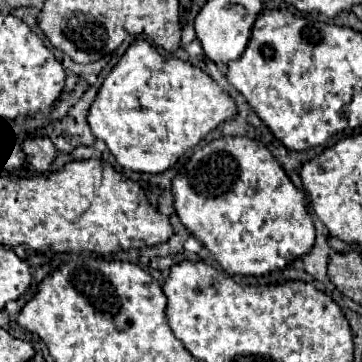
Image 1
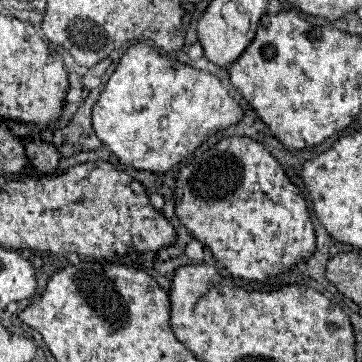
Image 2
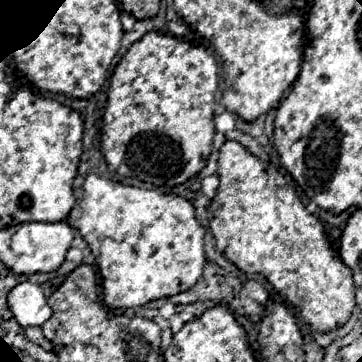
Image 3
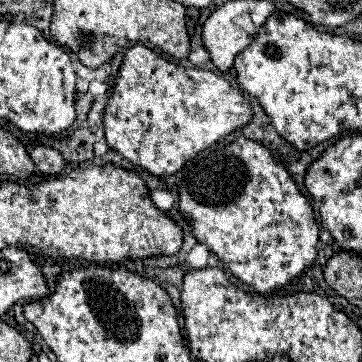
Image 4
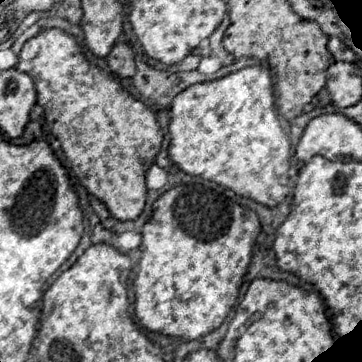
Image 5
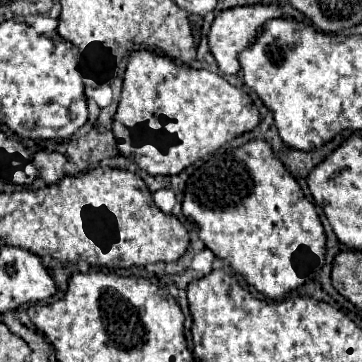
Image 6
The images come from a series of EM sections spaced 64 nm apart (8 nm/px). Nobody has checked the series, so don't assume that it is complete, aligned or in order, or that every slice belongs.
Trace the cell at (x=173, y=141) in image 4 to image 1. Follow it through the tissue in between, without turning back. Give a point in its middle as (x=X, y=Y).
(x=153, y=109)

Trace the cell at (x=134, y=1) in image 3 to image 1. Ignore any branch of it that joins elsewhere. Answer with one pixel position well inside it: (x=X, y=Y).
(x=361, y=282)

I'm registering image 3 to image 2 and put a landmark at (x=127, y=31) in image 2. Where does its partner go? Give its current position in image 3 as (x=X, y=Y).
(x=105, y=321)

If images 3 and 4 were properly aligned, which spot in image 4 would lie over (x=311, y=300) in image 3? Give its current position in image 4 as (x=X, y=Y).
(x=6, y=199)

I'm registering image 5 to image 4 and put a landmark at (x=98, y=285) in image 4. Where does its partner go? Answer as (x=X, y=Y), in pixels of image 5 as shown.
(x=48, y=172)

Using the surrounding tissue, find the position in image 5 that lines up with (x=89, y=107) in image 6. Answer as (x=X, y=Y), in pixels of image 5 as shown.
(x=190, y=63)

